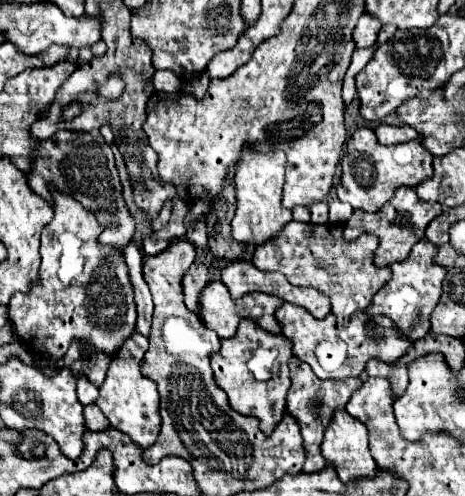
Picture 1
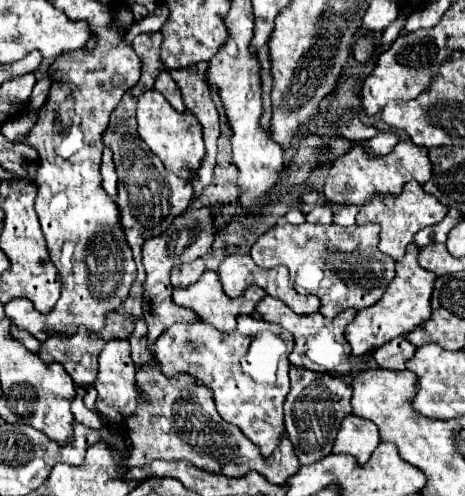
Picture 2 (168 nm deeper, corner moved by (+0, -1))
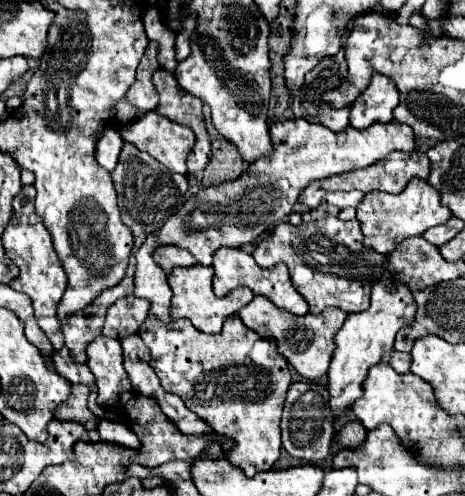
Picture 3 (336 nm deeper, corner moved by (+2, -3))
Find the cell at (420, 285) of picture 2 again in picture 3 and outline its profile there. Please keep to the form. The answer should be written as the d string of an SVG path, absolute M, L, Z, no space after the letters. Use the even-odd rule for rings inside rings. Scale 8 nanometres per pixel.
M379 282L373 286L373 294L371 294L371 306L365 312L359 314L347 314L345 324L341 326L341 330L335 334L335 352L333 352L333 360L327 372L327 390L331 394L329 398L329 406L333 410L333 418L337 420L347 408L351 408L351 404L361 398L363 394L363 382L367 376L367 370L373 364L379 364L383 354L393 350L393 340L395 334L403 328L409 326L409 322L413 322L415 318L415 298L409 292L409 288L399 286L395 292L387 292L385 290L385 282Z

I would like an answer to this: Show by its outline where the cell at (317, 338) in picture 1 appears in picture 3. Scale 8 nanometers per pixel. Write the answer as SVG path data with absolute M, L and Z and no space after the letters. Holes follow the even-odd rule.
M255 296L247 306L243 306L237 316L241 322L255 330L261 338L273 338L277 342L277 352L309 382L317 382L321 376L327 374L331 354L335 350L333 336L343 326L347 314L343 310L323 310L321 314L305 314L295 316L287 310L277 308L269 298Z

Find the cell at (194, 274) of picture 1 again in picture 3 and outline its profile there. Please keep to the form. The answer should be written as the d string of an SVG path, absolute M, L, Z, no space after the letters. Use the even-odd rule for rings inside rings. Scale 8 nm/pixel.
M157 246L157 250L153 252L153 258L157 258L157 264L169 272L177 266L193 266L197 264L197 260L187 252L181 250L179 246Z

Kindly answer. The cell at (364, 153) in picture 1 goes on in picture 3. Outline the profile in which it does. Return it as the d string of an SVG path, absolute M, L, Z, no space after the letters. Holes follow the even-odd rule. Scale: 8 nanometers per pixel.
M391 152L387 154L379 164L373 164L369 168L361 168L361 170L351 170L345 174L337 174L337 176L329 176L325 180L317 180L311 182L301 194L299 194L299 202L309 206L309 208L317 208L321 204L321 198L325 196L325 192L331 190L361 190L361 192L373 192L373 190L383 190L389 194L399 194L411 178L423 178L427 180L429 176L429 158L423 152L415 152L415 154L405 154L405 152Z

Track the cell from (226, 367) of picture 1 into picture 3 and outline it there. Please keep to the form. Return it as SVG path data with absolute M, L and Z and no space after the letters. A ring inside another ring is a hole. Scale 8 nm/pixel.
M149 314L147 322L141 324L137 334L151 352L149 364L157 372L161 386L167 392L177 394L185 402L185 406L193 410L203 422L207 422L219 436L233 440L233 446L227 452L227 460L233 466L241 468L245 476L255 476L257 472L271 470L281 452L279 420L285 394L291 384L287 360L281 354L277 354L277 344L273 340L263 340L253 330L245 328L239 316L229 316L223 324L223 330L211 336L193 328L189 320L177 320L167 324Z

